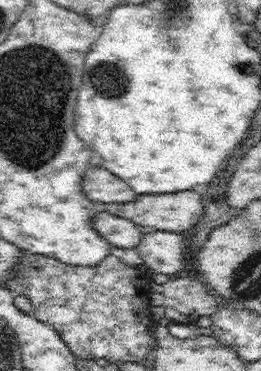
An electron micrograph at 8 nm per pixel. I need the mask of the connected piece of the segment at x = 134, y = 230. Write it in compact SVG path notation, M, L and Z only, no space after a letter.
M106 210L103 213L95 213L92 224L96 232L111 246L121 249L136 249L147 232L132 221L111 215Z

